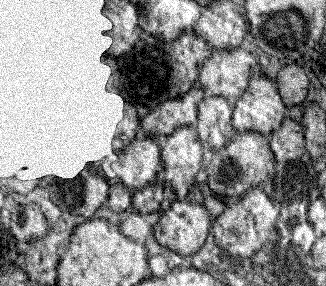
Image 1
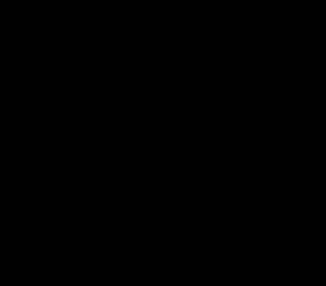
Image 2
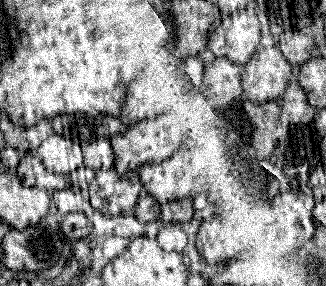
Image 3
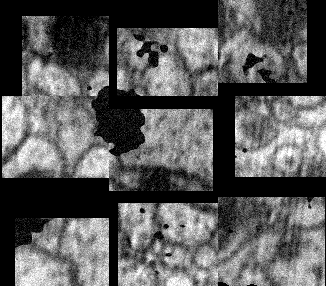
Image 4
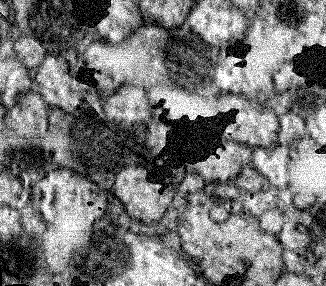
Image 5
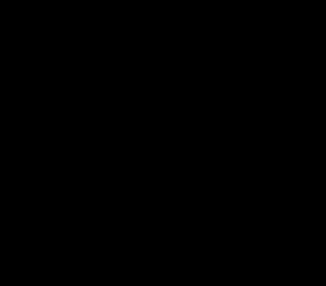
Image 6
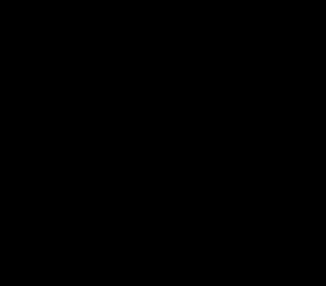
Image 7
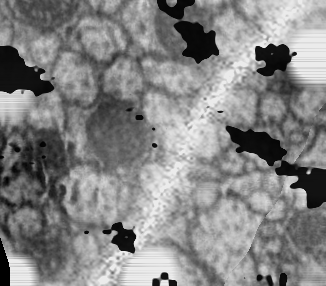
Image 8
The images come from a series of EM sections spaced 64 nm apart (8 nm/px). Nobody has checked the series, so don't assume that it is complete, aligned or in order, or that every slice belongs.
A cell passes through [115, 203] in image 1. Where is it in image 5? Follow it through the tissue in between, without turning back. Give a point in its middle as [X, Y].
[249, 181]

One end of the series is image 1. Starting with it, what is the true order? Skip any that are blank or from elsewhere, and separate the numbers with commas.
1, 4, 3, 8, 5

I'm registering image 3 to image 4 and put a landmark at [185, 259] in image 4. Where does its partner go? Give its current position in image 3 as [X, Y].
[170, 212]

